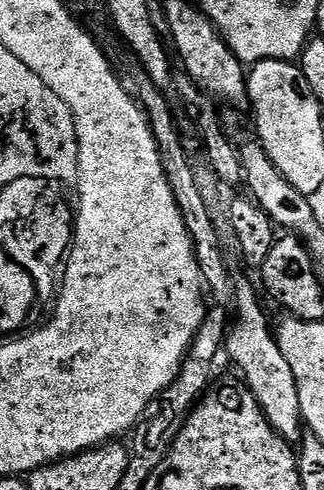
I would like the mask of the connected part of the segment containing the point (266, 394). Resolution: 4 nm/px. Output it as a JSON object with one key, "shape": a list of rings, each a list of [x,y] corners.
{"shape":[[[238,282],[236,286],[236,309],[226,331],[224,350],[226,354],[230,353],[231,360],[242,369],[246,377],[245,385],[254,393],[254,399],[260,404],[268,424],[272,424],[272,428],[284,441],[301,443],[304,423],[300,392],[296,392],[296,376],[292,376],[292,367],[288,360],[284,360],[284,352],[280,352],[272,322],[270,326],[265,308],[258,303],[257,292],[246,282]]]}

